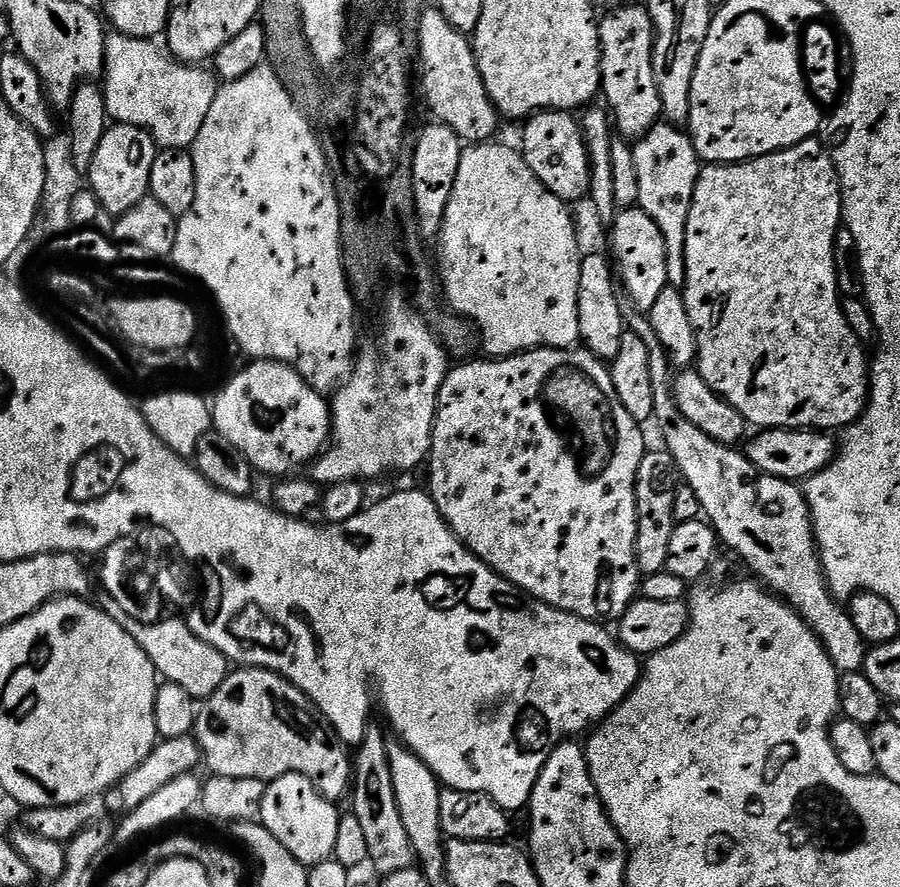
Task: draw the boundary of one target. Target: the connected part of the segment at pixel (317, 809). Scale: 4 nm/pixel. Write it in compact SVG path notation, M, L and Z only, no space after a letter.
M297 772L271 781L264 789L262 806L258 817L259 823L264 825L290 854L294 854L296 861L305 866L320 864L324 860L333 859L335 838L338 836L341 813L336 813L337 805L327 800L306 778Z

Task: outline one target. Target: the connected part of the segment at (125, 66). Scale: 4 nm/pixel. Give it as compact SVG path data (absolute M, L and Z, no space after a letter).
M117 31L105 37L102 89L107 117L148 130L163 149L186 150L197 140L220 84L213 71L174 61L153 44Z

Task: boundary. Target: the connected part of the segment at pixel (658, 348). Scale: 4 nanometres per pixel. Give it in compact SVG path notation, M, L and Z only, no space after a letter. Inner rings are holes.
M619 295L619 306L627 329L638 334L650 354L653 419L660 428L665 442L663 445L678 462L685 483L697 494L701 511L715 529L717 537L723 545L725 543L738 552L773 593L791 604L808 625L816 629L816 635L824 643L837 672L859 673L868 657L869 645L864 643L862 634L858 634L858 626L854 626L849 609L842 608L829 590L816 546L812 514L803 489L793 481L760 472L743 451L718 443L694 426L678 410L673 394L675 373L652 321L636 308L627 295Z

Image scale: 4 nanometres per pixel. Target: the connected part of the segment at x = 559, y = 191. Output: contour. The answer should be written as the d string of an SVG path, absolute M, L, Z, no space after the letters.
M571 111L538 112L527 117L524 128L524 160L534 170L534 174L559 200L573 202L589 195L591 190L591 158L588 156L588 144L579 119Z

